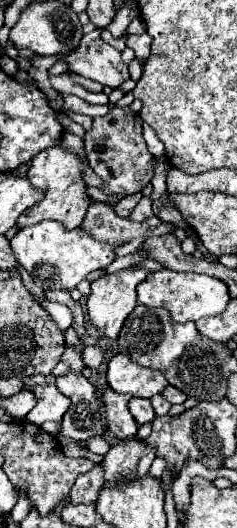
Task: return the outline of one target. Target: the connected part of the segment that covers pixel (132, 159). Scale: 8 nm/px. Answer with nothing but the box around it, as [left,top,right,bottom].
[85,106,153,194]

